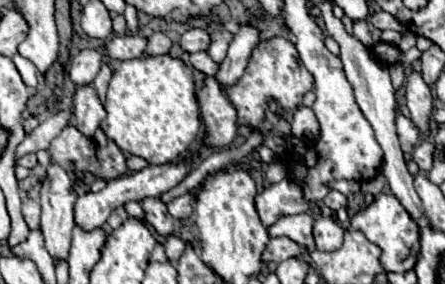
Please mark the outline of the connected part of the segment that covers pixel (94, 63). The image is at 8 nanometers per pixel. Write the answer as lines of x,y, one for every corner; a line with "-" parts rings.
84,49
76,57
70,59
70,79
74,85
88,85
94,81
102,67
102,55
94,49

